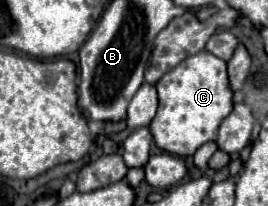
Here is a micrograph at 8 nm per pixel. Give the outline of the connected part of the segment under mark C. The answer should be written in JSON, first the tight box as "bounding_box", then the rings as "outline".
{"bounding_box":[148,50,232,156],"outline":[[[202,50],[180,62],[174,70],[156,82],[160,106],[154,120],[148,124],[150,134],[160,150],[174,156],[192,156],[202,144],[214,142],[220,122],[232,112],[232,88],[228,80],[226,62]]]}

